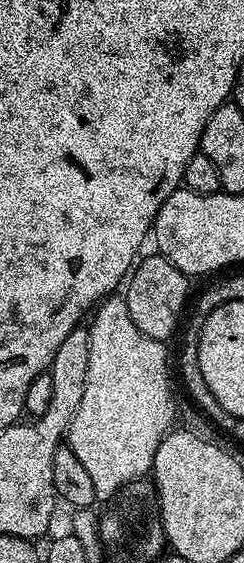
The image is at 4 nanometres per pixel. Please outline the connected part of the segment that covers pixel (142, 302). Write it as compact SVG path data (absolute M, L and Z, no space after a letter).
M152 255L145 261L142 259L132 269L131 275L124 285L123 295L127 302L127 311L131 313L135 326L139 326L139 330L143 330L143 334L147 334L147 338L169 342L173 331L177 328L177 323L181 320L181 311L184 310L185 299L189 296L191 280L165 256Z

